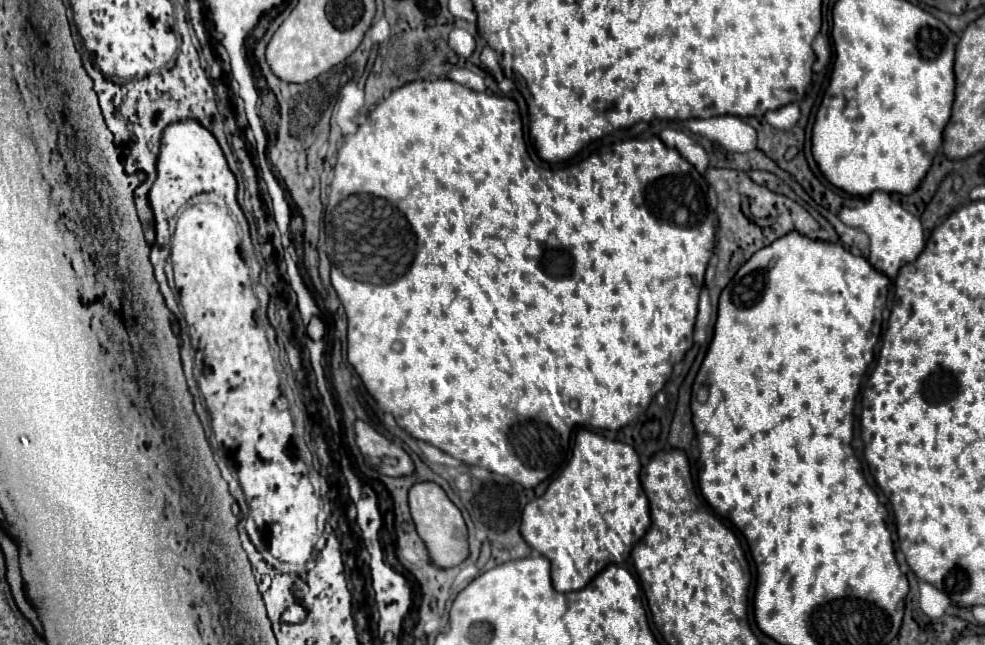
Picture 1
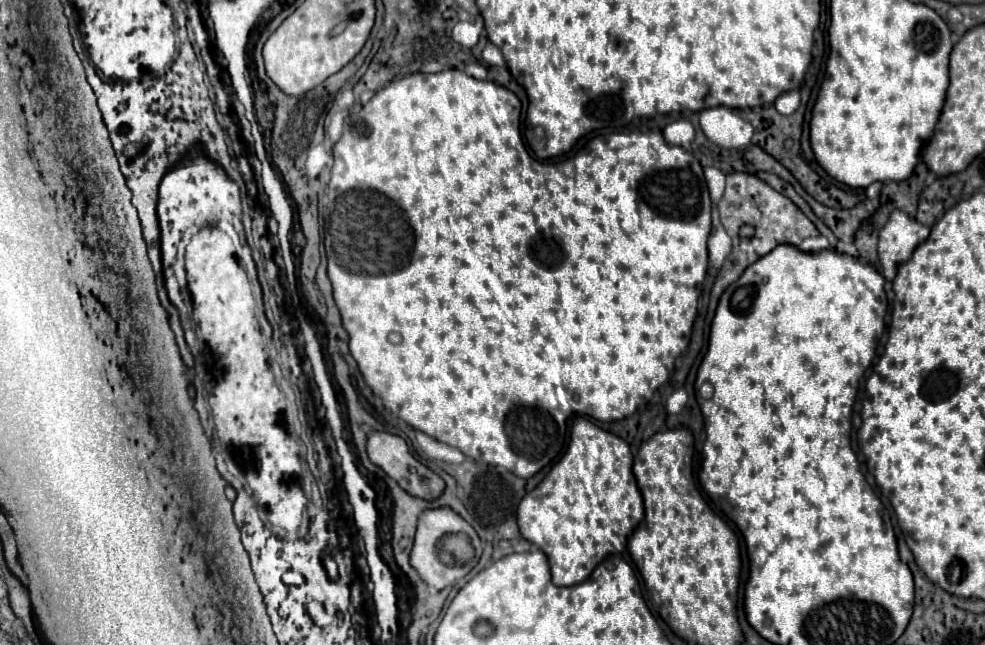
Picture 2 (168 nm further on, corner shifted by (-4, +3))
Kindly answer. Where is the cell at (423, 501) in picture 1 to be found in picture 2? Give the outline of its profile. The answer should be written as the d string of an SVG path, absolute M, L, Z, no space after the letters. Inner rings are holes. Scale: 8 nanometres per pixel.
M430 509L420 517L416 531L416 541L410 553L410 565L418 571L422 581L428 587L442 591L448 585L454 585L460 577L468 575L470 569L478 563L482 555L482 543L476 531L452 509Z

